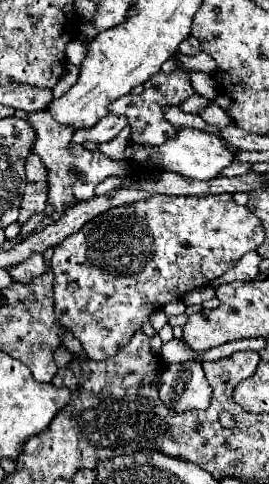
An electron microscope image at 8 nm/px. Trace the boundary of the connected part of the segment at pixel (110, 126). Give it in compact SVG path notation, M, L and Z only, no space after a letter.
M108 114L106 118L102 118L96 126L86 128L86 130L78 130L74 134L74 142L72 144L84 144L84 142L110 142L114 136L118 136L124 128L128 126L128 120L124 116L118 114Z

